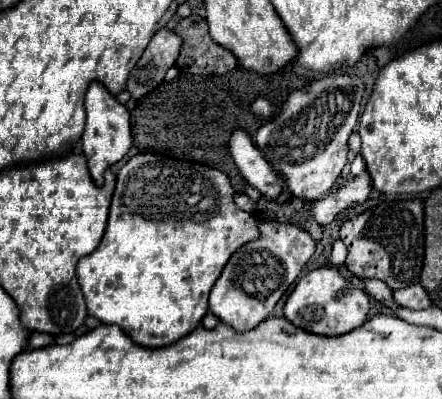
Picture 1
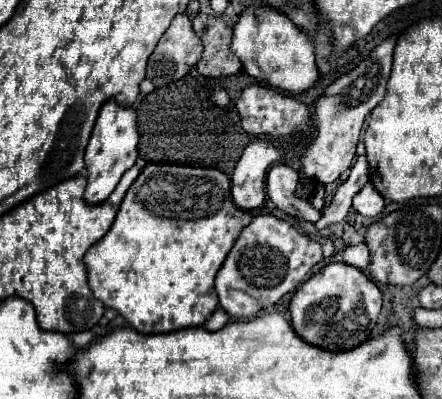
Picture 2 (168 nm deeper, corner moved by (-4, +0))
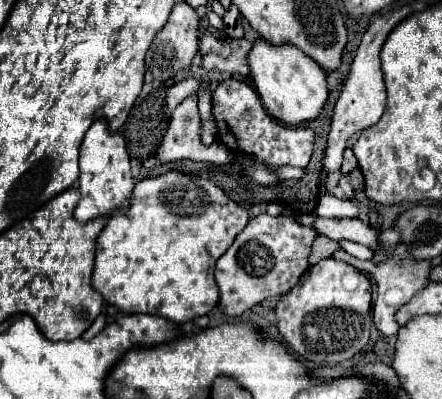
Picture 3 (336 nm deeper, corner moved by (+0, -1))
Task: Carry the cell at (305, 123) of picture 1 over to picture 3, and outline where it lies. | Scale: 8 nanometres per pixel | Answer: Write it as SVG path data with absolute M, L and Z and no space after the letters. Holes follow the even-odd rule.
M404 5L400 9L394 9L394 11L388 11L380 17L376 17L366 33L362 35L362 41L358 45L358 51L356 51L356 57L354 57L354 65L352 65L352 71L350 71L350 77L336 101L336 107L334 107L334 115L332 115L332 127L330 127L330 133L328 133L328 145L326 145L326 153L324 153L324 171L326 173L332 173L332 171L340 171L340 165L342 165L342 153L346 149L346 141L350 139L352 133L356 131L364 131L372 125L376 125L382 117L382 111L384 111L384 105L386 105L386 89L384 89L384 79L382 79L382 67L380 67L380 49L388 37L388 33L404 19L412 13L412 5Z

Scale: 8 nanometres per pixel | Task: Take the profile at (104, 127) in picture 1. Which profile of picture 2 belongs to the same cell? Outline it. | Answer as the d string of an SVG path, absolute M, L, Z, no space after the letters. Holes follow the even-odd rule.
M108 100L102 104L90 142L86 146L86 170L88 170L88 186L86 186L86 202L100 204L104 198L112 194L120 176L134 166L138 158L138 124L136 112L132 108L122 108L116 100Z

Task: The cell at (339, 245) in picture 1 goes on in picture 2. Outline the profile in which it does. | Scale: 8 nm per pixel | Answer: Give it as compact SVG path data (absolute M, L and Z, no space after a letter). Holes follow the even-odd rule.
M356 244L356 246L348 246L342 252L342 260L350 266L356 266L358 270L364 270L368 266L368 248L366 244Z

